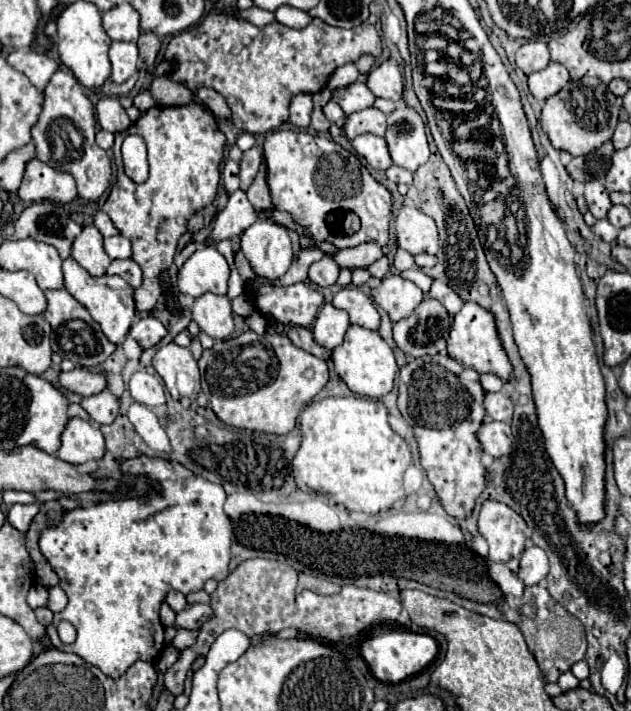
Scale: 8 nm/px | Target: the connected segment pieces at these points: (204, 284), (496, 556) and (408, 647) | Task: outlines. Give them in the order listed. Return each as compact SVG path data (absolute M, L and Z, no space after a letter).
M206 246L196 250L178 270L178 290L194 298L206 292L226 294L228 278L230 266L226 258L214 246Z
M496 500L482 502L478 514L478 532L486 538L488 560L492 562L508 562L510 558L520 558L520 552L532 536L532 530L524 518L510 506Z
M394 630L394 632L380 632L376 636L370 636L362 642L360 654L366 660L370 672L386 684L398 684L424 668L428 668L436 654L438 654L438 644L432 636L428 634L418 634L418 632L406 632L406 630Z

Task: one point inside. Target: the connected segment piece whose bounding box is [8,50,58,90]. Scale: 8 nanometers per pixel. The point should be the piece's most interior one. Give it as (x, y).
(39, 68)

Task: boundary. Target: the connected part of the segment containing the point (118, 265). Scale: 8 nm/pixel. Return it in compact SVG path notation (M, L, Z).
M128 258L128 260L112 260L112 264L108 268L108 274L122 276L132 288L138 288L142 284L142 270L132 258Z

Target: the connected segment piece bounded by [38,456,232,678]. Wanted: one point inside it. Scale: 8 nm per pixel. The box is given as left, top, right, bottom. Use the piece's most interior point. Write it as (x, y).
(117, 560)

